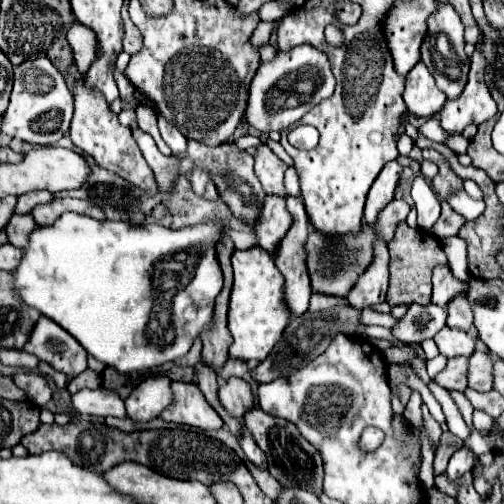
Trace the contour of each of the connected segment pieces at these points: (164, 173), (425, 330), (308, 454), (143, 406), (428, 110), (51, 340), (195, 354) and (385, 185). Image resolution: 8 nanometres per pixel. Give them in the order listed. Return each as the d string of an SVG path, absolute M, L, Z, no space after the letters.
M131 128L131 132L133 132L133 138L135 138L141 154L145 156L147 164L151 166L151 170L157 178L161 194L169 196L173 190L173 182L179 176L179 160L173 156L163 156L159 152L155 140L147 132L143 132L141 128Z
M411 304L407 314L391 328L391 334L403 344L419 344L427 338L433 338L445 326L445 320L447 310L437 308L437 304Z
M255 408L251 412L247 412L243 416L245 426L249 428L249 432L253 434L257 446L267 454L267 462L269 462L269 474L283 486L299 486L305 488L313 494L319 494L321 482L323 482L323 462L319 452L301 436L301 448L299 448L299 432L297 426L283 420L283 418L275 418L267 412L263 412L261 408Z
M155 376L143 380L125 400L125 406L129 418L147 422L151 418L157 418L161 410L169 406L171 400L173 400L171 380L167 376Z
M419 62L407 76L405 76L405 92L403 92L405 106L411 114L419 118L429 118L441 112L447 96L437 88L433 76Z
M47 316L39 318L23 350L35 354L39 360L47 362L69 378L75 378L77 374L87 370L85 348L67 330L63 330Z
M197 338L197 340L193 342L191 350L189 350L183 358L179 358L179 360L175 360L175 362L177 362L179 366L195 366L199 360L201 360L201 340Z
M391 160L385 164L381 174L373 182L373 186L367 194L367 202L365 202L365 222L371 228L375 228L379 212L393 200L401 172L403 172L403 166L397 160Z

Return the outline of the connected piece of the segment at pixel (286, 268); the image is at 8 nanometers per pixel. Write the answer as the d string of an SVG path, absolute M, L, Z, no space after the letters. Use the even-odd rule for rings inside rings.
M289 196L287 198L287 208L293 214L293 224L291 224L285 240L281 240L281 244L277 244L275 264L281 270L281 274L285 276L285 300L287 300L287 306L291 310L291 316L301 316L303 312L307 312L309 296L311 296L309 272L305 268L305 236L309 232L309 220L307 220L307 212L305 212L305 206L303 206L301 198Z

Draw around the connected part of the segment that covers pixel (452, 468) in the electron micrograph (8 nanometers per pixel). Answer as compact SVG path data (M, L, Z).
M459 448L451 460L449 460L449 466L447 466L447 476L451 480L457 480L461 474L465 474L467 470L473 470L473 464L475 464L475 454L469 452L469 448Z

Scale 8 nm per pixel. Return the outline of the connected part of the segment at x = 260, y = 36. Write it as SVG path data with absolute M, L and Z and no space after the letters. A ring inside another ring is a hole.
M259 22L259 26L253 32L253 46L259 48L263 42L267 42L269 36L271 36L271 32L273 32L273 28L275 26L271 22Z

